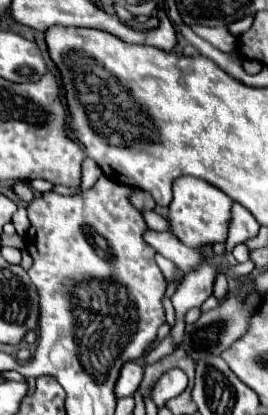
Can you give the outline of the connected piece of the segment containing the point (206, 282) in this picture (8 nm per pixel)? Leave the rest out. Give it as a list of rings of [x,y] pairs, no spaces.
[[[201,263],[201,267],[193,273],[189,273],[181,287],[177,289],[177,293],[173,295],[173,307],[175,307],[175,313],[177,313],[177,325],[173,327],[173,335],[175,335],[175,341],[181,343],[183,339],[183,317],[189,309],[193,307],[201,307],[205,303],[205,299],[213,293],[213,279],[217,275],[217,267],[213,267],[211,263],[207,263],[207,267]]]

